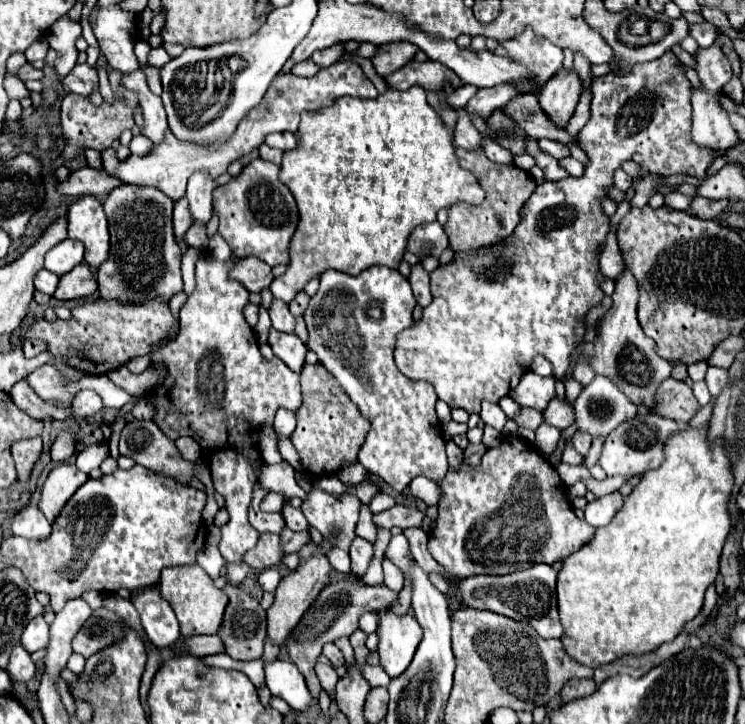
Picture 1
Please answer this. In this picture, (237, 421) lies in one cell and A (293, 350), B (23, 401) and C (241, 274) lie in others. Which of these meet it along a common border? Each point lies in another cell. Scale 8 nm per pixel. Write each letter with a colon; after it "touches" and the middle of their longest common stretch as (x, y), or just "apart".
A: touches (286, 364)
B: touches (43, 398)
C: touches (236, 280)

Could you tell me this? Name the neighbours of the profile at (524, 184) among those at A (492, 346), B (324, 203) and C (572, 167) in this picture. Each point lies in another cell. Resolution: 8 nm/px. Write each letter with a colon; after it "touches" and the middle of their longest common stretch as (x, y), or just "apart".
A: touches (507, 236)
B: touches (476, 180)
C: apart

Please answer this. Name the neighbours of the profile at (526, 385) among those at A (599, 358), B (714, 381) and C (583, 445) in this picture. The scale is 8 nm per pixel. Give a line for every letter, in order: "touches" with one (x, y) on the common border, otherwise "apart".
A: apart
B: apart
C: apart

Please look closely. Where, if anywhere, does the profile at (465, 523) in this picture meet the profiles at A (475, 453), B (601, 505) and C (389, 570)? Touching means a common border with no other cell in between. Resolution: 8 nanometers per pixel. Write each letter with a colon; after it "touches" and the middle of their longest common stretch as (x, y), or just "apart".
A: touches (478, 463)
B: touches (589, 523)
C: apart

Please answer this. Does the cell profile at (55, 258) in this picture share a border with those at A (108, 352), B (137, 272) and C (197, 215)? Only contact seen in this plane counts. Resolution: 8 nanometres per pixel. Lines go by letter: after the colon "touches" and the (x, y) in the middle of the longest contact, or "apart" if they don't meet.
A: apart
B: apart
C: apart

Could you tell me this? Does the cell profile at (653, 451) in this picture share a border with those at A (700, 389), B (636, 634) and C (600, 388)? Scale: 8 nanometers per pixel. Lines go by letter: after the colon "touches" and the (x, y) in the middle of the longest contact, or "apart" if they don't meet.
A: apart
B: touches (663, 453)
C: touches (620, 423)

